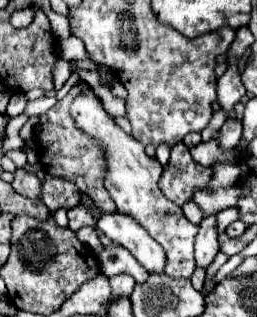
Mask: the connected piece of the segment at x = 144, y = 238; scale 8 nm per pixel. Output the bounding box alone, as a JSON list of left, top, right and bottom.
[97,212,167,274]

